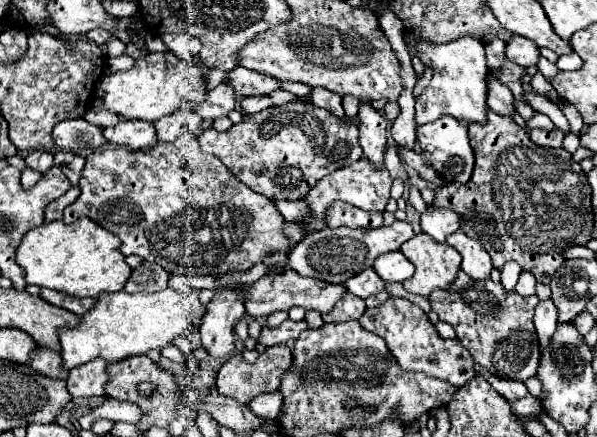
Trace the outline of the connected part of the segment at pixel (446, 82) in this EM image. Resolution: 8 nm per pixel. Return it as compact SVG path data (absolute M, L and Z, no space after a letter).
M413 30L405 32L403 40L409 48L415 50L423 66L433 70L431 82L423 88L421 96L415 102L415 126L423 126L445 114L465 122L485 122L485 114L489 110L489 106L485 104L489 70L485 64L485 50L481 40L465 36L447 44L431 44L427 38Z

